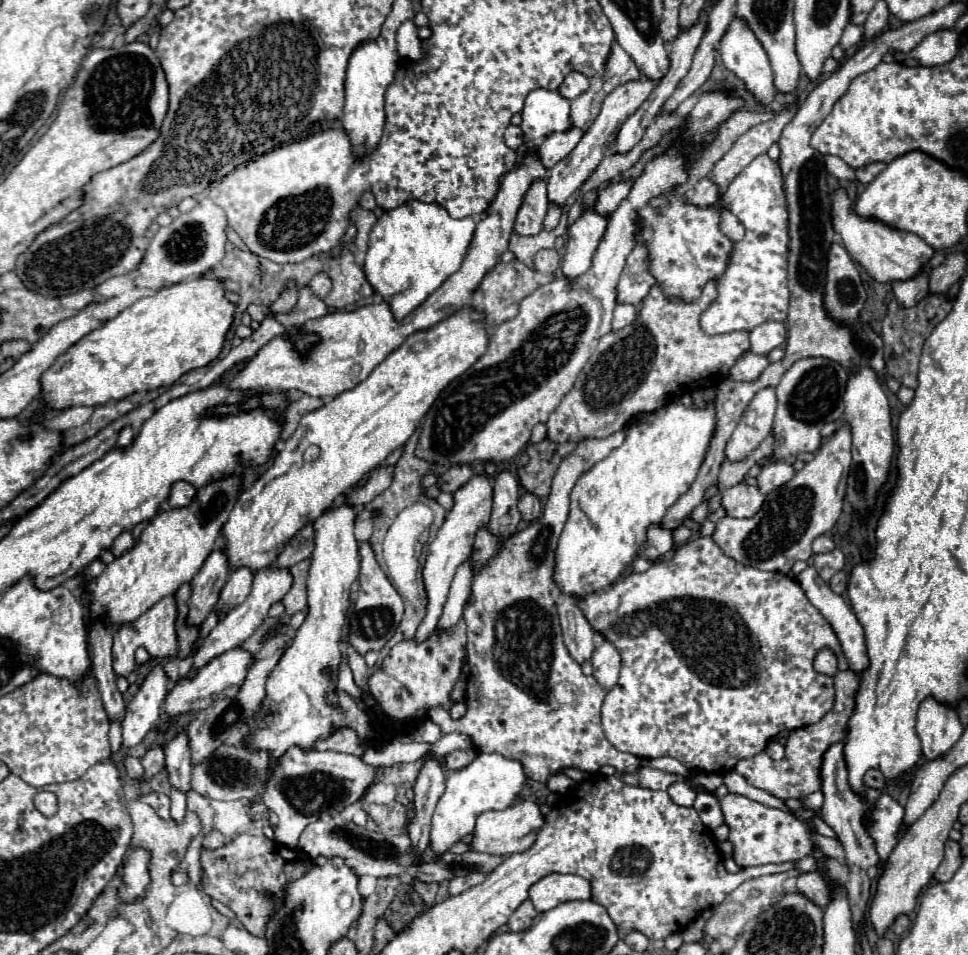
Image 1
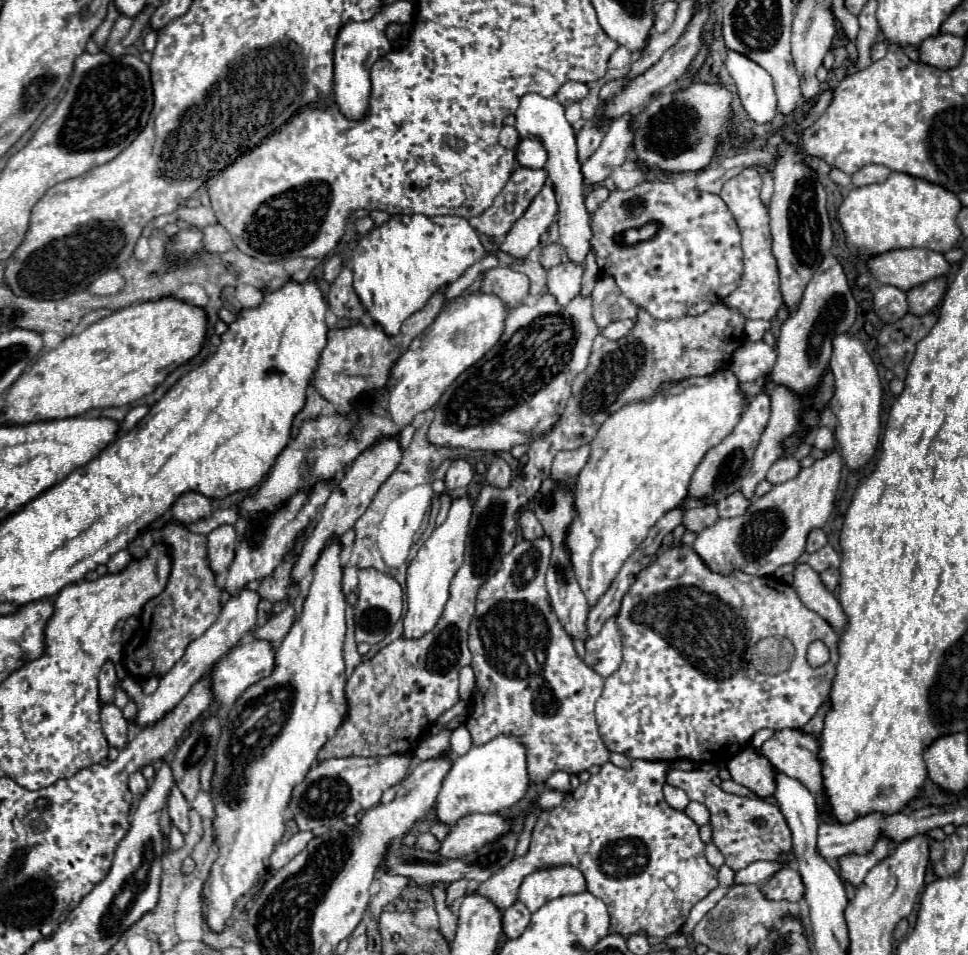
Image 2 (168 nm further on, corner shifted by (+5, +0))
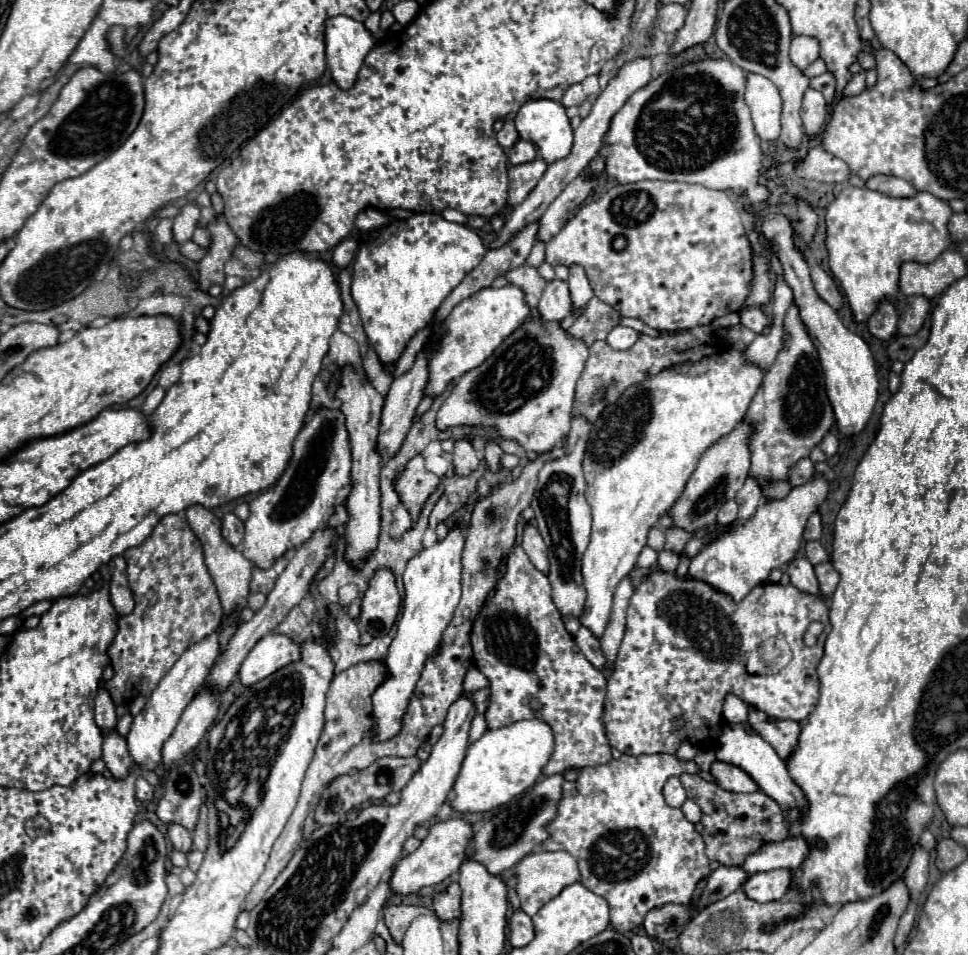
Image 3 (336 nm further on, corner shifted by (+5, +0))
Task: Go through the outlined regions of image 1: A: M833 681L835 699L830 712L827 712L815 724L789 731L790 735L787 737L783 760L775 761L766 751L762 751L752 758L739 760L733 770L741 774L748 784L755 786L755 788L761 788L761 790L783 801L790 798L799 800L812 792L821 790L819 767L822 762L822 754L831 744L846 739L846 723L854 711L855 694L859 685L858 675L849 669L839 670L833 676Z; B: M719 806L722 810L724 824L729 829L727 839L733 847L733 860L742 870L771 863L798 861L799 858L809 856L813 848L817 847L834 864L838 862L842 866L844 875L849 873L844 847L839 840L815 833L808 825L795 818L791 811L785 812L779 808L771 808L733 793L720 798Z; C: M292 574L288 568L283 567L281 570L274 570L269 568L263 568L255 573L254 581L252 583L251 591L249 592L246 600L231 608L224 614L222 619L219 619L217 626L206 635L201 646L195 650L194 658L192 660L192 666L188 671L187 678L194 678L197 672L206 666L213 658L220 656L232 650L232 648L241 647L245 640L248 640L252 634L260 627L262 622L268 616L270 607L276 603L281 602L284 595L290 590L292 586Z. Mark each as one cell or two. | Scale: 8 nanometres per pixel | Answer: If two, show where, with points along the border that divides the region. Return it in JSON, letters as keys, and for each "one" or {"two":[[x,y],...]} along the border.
{"A":"one","B":"one","C":"one"}

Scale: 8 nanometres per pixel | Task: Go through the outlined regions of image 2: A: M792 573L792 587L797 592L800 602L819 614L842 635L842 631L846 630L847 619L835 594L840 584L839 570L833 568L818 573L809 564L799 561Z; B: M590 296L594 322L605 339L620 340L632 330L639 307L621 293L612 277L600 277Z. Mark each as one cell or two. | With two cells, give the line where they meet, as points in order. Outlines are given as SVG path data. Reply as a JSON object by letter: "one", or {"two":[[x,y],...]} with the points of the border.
{"A":{"two":[[820,573],[819,576],[822,583],[834,593]]},"B":{"two":[[633,320],[625,318],[611,321],[600,329]]}}

